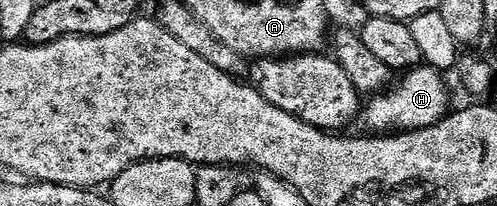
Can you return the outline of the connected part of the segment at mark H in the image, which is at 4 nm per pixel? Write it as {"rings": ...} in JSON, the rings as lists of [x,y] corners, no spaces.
{"rings":[[[425,64],[401,75],[398,83],[375,93],[371,102],[365,103],[360,114],[360,122],[367,126],[367,131],[378,136],[385,136],[391,132],[405,132],[419,130],[437,124],[446,117],[450,105],[447,94],[447,83],[442,83],[443,75],[432,66]]]}

